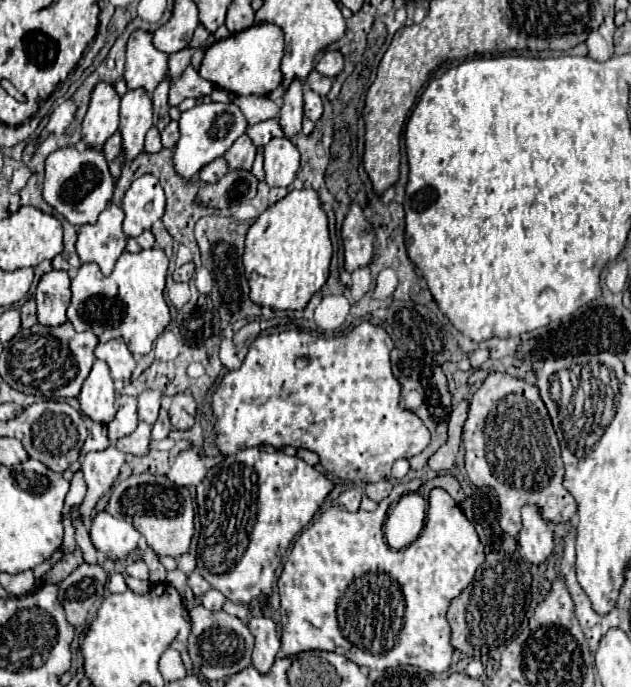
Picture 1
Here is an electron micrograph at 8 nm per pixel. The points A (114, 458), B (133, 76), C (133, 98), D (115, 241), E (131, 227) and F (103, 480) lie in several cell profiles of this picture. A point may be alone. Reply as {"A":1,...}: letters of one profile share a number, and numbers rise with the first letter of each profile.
{"A":1,"B":2,"C":3,"D":4,"E":5,"F":1}

